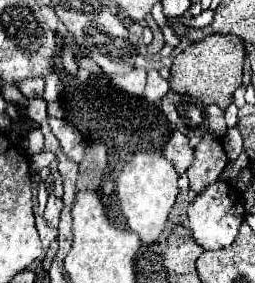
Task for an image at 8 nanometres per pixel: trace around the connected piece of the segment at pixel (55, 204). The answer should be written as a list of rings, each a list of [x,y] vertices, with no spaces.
[[[52,193],[48,195],[48,205],[46,205],[46,223],[50,225],[50,227],[58,227],[58,221],[60,221],[60,211],[62,211],[62,199],[58,199],[58,197],[54,197]]]

